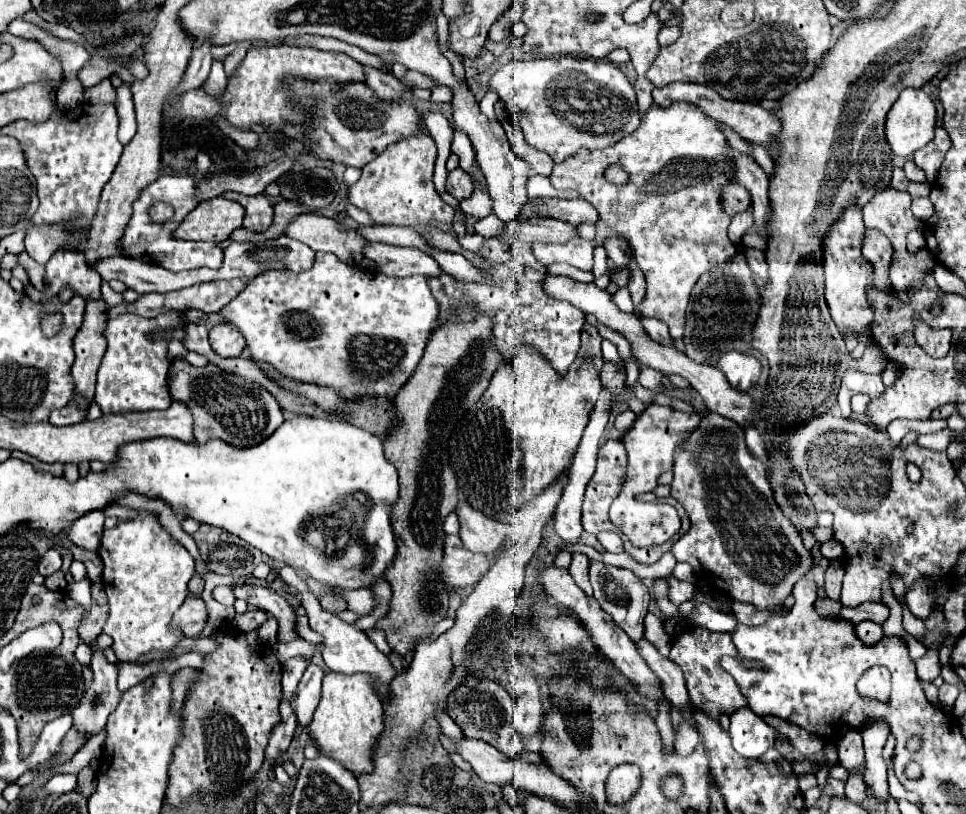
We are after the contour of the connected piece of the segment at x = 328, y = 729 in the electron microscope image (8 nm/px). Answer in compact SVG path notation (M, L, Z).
M329 673L323 677L321 701L315 709L309 731L319 747L319 753L341 761L355 775L371 771L371 751L383 733L383 703L373 689L369 675L339 675Z

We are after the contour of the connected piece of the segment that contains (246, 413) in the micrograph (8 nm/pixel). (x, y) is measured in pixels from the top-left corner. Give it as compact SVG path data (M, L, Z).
M175 359L169 371L169 391L171 399L177 403L187 403L195 419L195 439L205 443L207 439L223 439L239 447L251 447L267 439L285 419L279 403L269 391L231 375L215 363L205 367L193 367L185 359Z

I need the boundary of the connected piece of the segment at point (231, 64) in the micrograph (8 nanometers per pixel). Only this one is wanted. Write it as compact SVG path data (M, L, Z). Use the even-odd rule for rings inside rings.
M239 47L233 55L229 55L229 57L223 61L227 75L231 75L231 71L235 71L235 67L243 61L243 55L245 55L245 53L247 53L247 49L245 49L245 47Z

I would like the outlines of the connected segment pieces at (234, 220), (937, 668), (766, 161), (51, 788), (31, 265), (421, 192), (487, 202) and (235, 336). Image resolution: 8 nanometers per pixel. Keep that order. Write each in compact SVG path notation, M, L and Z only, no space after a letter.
M215 197L201 201L183 223L175 229L175 239L183 241L225 241L229 235L241 227L245 209L225 197Z
M927 649L927 653L915 661L918 677L933 681L940 676L942 664L939 660L939 651L937 649Z
M751 143L751 147L753 147L753 157L755 157L755 161L763 167L763 171L765 173L771 173L773 169L773 165L771 165L771 157L769 157L769 153L763 149L763 147L759 147L759 145L755 145L755 143Z
M63 773L63 775L55 775L51 781L45 783L45 791L49 795L63 795L73 791L77 785L77 775L75 773Z
M27 253L19 255L19 263L25 267L27 275L29 275L29 277L31 277L31 281L37 285L37 289L41 289L41 279L43 279L45 267L43 267L43 265L39 265L39 263L35 263L33 259L29 259L29 255L27 255Z
M417 135L399 141L363 167L361 179L349 187L349 201L355 207L367 211L377 225L413 227L417 233L421 233L427 239L429 245L443 251L459 253L461 245L453 239L453 235L443 233L439 229L431 229L427 225L427 221L433 219L443 223L453 223L453 215L455 215L455 209L447 205L435 191L433 185L435 159L437 159L437 147L433 137Z
M475 181L475 193L469 199L461 201L459 207L461 207L463 215L471 215L475 219L481 219L481 217L485 217L485 215L489 215L493 211L491 197L487 193L483 193L483 189L481 189L481 185L477 181Z
M219 323L209 331L211 349L219 357L239 357L245 349L245 339L241 331L235 331L231 323Z

